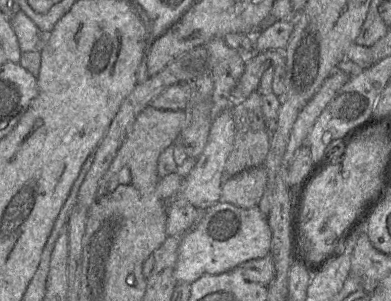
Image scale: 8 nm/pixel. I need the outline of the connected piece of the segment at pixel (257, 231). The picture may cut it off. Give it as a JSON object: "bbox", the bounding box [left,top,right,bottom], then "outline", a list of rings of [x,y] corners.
{"bbox":[174,201,271,284],"outline":[[[219,201],[208,208],[203,219],[182,236],[174,277],[178,283],[191,284],[204,274],[230,271],[248,260],[270,254],[271,240],[268,218],[258,206],[240,208]]]}

